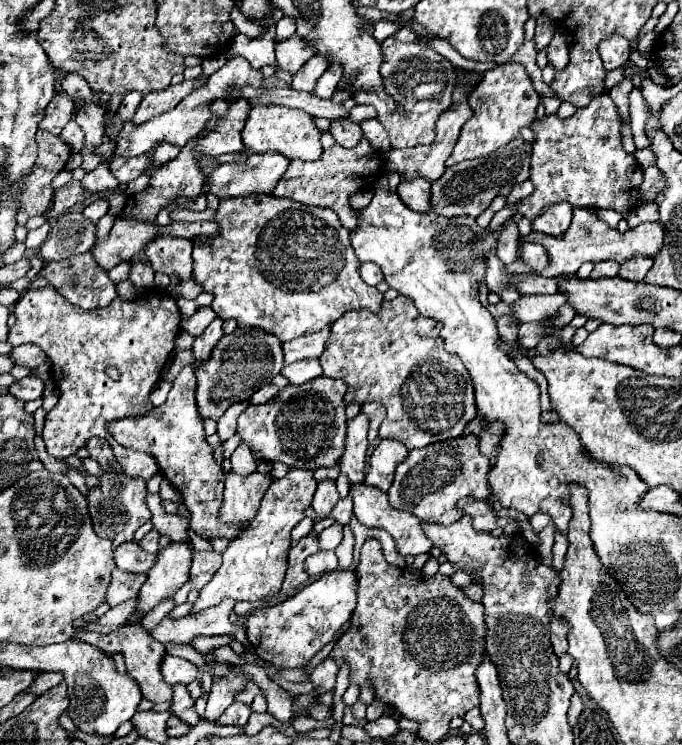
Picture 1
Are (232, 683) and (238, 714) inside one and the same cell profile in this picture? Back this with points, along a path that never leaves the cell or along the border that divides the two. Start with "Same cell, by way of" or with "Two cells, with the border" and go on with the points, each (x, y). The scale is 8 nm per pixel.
Two cells, with the border (217, 724), (218, 719), (224, 714), (224, 711), (226, 711), (226, 709), (230, 707), (232, 703), (234, 703), (235, 700)

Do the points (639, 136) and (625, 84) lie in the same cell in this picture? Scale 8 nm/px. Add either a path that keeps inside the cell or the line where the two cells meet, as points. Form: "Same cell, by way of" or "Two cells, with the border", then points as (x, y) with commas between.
Two cells, with the border (630, 120), (631, 118), (629, 112), (629, 96), (633, 91), (633, 87)

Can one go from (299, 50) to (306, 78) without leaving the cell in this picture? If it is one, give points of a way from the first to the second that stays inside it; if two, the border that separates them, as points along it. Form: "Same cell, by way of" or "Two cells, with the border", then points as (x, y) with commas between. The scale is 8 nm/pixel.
Two cells, with the border (293, 76), (300, 70), (300, 67), (302, 67), (304, 63), (307, 63), (314, 55), (317, 54)

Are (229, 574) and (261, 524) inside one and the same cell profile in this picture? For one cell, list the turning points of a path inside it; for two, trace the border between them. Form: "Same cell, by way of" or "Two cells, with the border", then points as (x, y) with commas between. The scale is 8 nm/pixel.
Same cell, by way of (239, 563)

